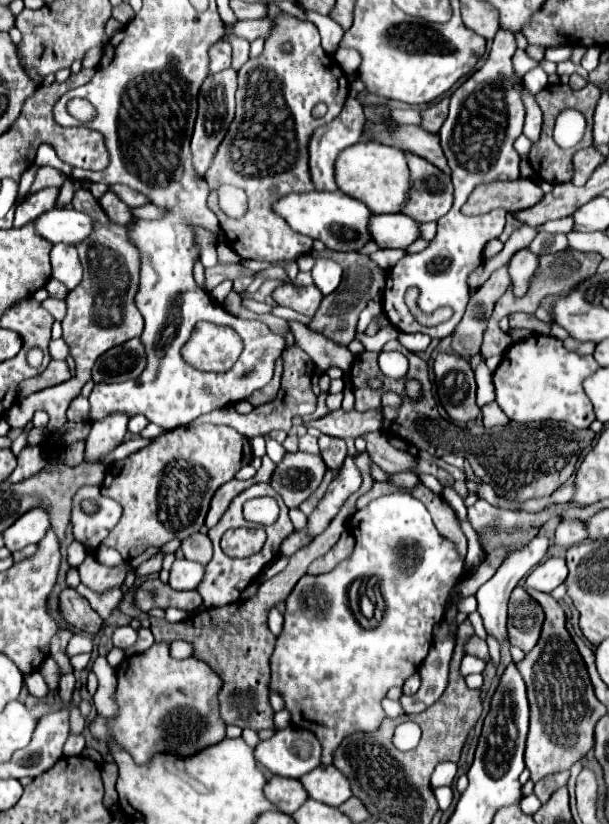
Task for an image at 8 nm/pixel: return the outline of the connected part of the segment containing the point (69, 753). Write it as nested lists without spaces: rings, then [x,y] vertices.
[[[69,736],[67,738],[67,742],[65,742],[63,748],[63,756],[65,758],[70,758],[73,756],[81,755],[81,750],[85,748],[85,740],[83,740],[83,736]]]

